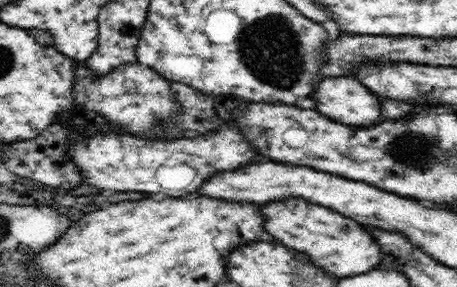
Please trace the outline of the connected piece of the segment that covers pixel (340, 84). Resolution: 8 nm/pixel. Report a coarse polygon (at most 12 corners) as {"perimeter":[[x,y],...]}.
{"perimeter":[[324,78],[316,110],[342,124],[376,126],[380,99],[356,78]]}

